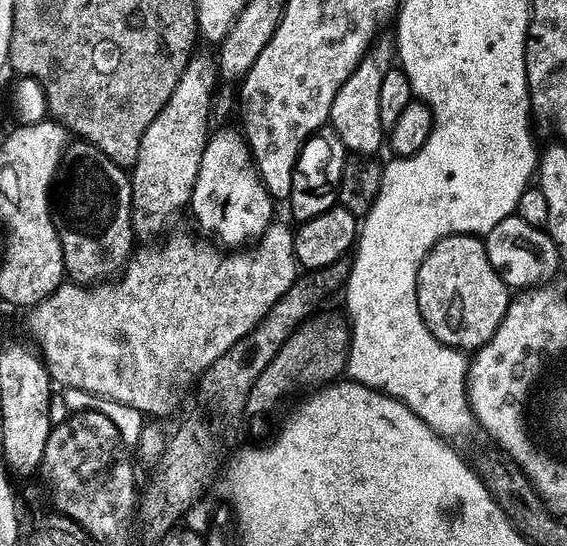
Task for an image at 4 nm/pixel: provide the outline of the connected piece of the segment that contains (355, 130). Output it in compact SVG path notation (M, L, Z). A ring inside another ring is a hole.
M379 40L361 60L352 77L341 87L333 103L330 125L347 152L360 157L376 155L386 141L386 128L380 121L380 92L384 77L393 70L396 51L390 40Z

